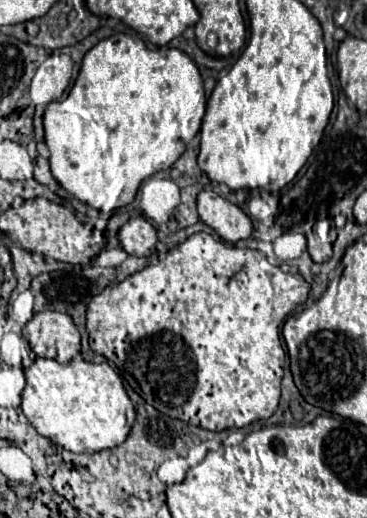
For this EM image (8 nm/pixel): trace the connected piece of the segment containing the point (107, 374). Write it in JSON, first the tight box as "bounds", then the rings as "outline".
{"bounds":[23,356,135,452],"outline":[[[75,356],[67,364],[49,358],[35,358],[25,370],[27,386],[23,390],[23,414],[35,430],[53,444],[71,452],[99,452],[125,442],[131,424],[127,416],[135,416],[135,408],[118,372],[107,362],[93,364]]]}

